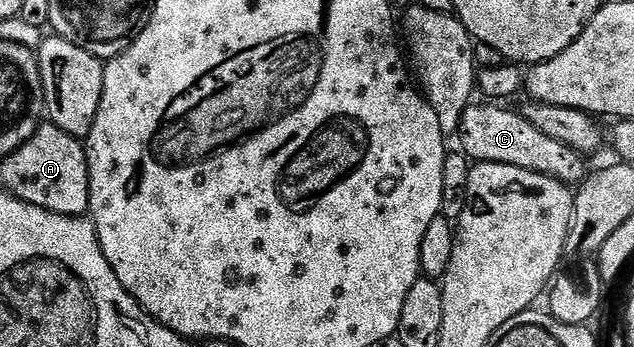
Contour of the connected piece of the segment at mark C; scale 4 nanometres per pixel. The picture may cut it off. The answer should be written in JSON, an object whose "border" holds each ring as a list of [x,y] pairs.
{"border":[[[471,103],[463,111],[463,119],[459,123],[458,132],[462,145],[461,152],[475,162],[504,163],[512,167],[520,167],[524,171],[536,171],[545,177],[555,177],[567,187],[577,186],[586,180],[588,168],[587,158],[576,152],[572,147],[566,147],[549,135],[542,134],[521,112],[503,107],[498,103]]]}

